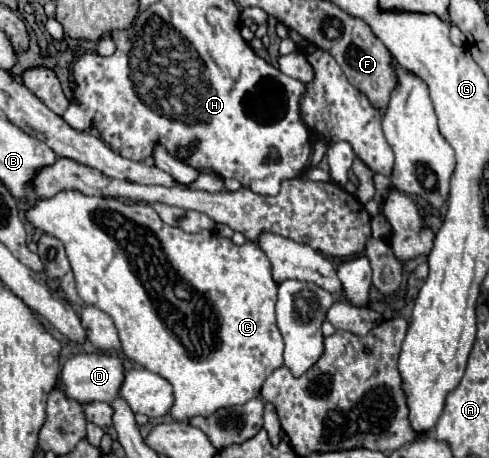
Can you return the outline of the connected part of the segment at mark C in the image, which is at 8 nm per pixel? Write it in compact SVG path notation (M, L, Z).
M59 192L59 196L47 198L47 200L39 200L35 202L29 210L27 210L27 220L43 230L49 236L59 238L65 244L69 262L71 262L71 270L75 274L75 282L77 282L77 292L83 298L83 302L97 306L99 310L107 312L113 322L115 328L119 332L119 340L121 340L121 348L125 350L125 356L141 366L145 366L147 370L167 378L173 384L173 394L175 394L175 404L171 408L171 416L173 420L179 422L187 422L191 416L203 414L209 416L213 414L217 408L225 408L225 406L235 406L235 404L245 404L251 398L257 398L263 386L263 380L277 368L283 366L283 338L279 336L279 330L275 326L275 302L277 302L277 282L273 280L271 274L271 262L265 256L265 252L259 248L259 244L253 242L245 242L243 246L233 244L229 238L219 236L213 230L203 230L197 234L185 234L181 228L171 228L167 226L157 212L153 210L151 204L147 202L139 202L139 204L125 204L117 198L93 198L93 196L83 196L81 192Z

